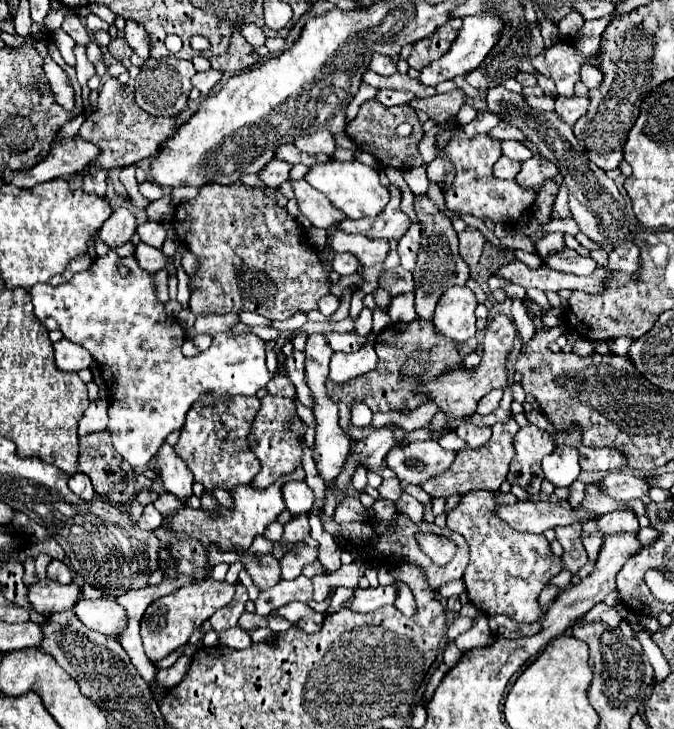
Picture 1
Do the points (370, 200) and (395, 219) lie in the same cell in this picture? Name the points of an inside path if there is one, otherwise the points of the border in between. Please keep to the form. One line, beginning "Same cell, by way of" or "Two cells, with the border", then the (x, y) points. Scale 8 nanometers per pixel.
Two cells, with the border (346, 217), (352, 219), (360, 219), (365, 217), (378, 216), (381, 212), (383, 212), (383, 208), (387, 207), (387, 204), (391, 199), (391, 194)

